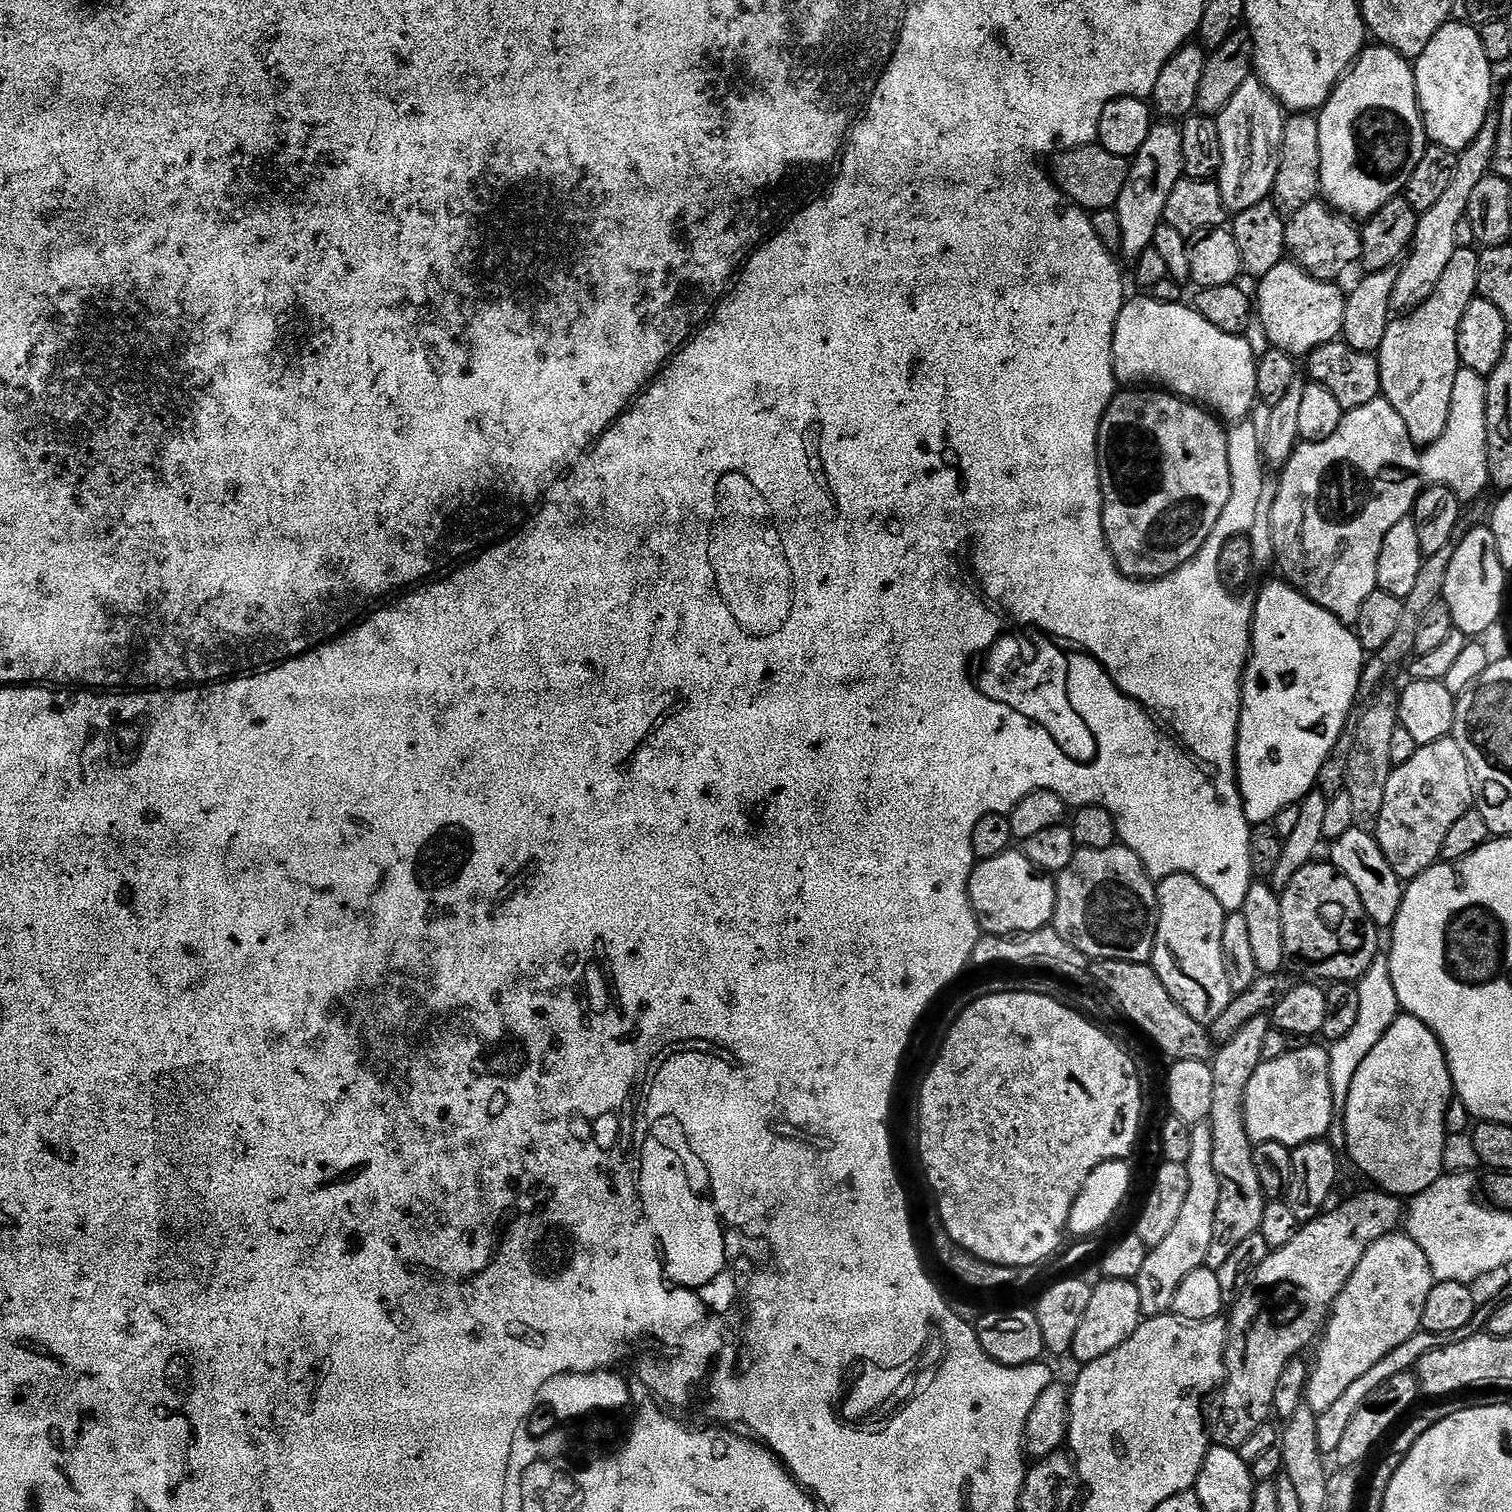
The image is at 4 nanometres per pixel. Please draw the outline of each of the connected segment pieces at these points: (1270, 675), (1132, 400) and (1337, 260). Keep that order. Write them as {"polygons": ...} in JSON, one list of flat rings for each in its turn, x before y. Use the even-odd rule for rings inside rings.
{"polygons":[[[1276,578,1273,584,1268,584,1261,590,1260,597,1254,600,1252,651,1244,670,1244,682,1240,693,1240,737,1236,739,1236,774,1240,785,1240,799,1244,801,1244,813,1249,824,1255,826,1275,821,1279,812,1299,805,1300,801,1317,787,1322,766,1335,750,1341,734,1349,727,1348,715,1351,714,1352,707,1357,707,1356,695,1365,663,1366,653,1362,650,1355,631,1338,618,1334,618,1334,614,1322,610,1322,606,1310,602,1310,598,1306,598,1297,588,1293,588,1283,579]],[[1124,390,1112,397,1108,409,1100,423,1100,433,1096,439,1096,456,1100,460,1100,489,1104,503,1104,533,1108,539,1108,548,1123,576,1131,580,1162,580,1176,572,1186,562,1193,560,1202,550,1203,544,1210,538,1218,518,1222,516,1231,492,1232,460,1228,455,1228,433,1225,425,1207,408,1193,404,1191,400,1182,400,1163,390]],[[1320,198,1314,199,1310,206,1302,206,1302,210,1287,221,1287,255,1315,280,1339,281,1339,276,1360,259,1361,229,1352,224,1355,223,1349,217,1337,214,1331,204]]]}

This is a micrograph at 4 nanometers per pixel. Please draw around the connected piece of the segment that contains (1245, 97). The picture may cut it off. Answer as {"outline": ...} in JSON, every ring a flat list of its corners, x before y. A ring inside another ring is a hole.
{"outline":[[1259,78,1242,82,1238,94,1230,98,1230,106,1215,117,1218,134,1222,138,1218,183,1222,202,1229,213,1241,212,1271,197,1274,174,1278,174,1285,119,1285,108]]}

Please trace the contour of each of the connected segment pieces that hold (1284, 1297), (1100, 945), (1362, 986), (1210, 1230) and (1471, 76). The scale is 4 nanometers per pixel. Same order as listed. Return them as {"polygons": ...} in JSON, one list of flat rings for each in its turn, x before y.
{"polygons":[[[1371,1191,1358,1193,1337,1212,1328,1210,1315,1220,1301,1223,1288,1245,1269,1251,1246,1294,1231,1305,1232,1317,1226,1320,1228,1344,1224,1347,1220,1417,1210,1428,1215,1447,1238,1450,1258,1426,1269,1423,1274,1390,1287,1364,1321,1335,1332,1304,1350,1282,1354,1270,1358,1270,1358,1262,1362,1262,1368,1247,1378,1238,1393,1235,1403,1225,1405,1201,1390,1192]],[[1117,846,1107,848,1106,850,1090,850,1089,848,1080,848,1070,862,1070,866,1066,866,1066,870,1059,873,1056,885,1056,909,1052,915,1052,924,1058,930,1058,934,1062,934,1062,938,1066,938,1066,942,1070,942,1079,950,1082,955,1097,960,1121,960,1122,962,1134,962,1135,964,1146,964,1151,961,1152,951,1156,945,1156,927,1158,926,1158,918,1160,910,1156,902,1156,884,1153,877,1149,876,1148,871,1144,868,1144,863,1138,858,1138,854,1134,854,1134,850]],[[1377,955,1376,961,1368,967,1366,974,1360,977,1356,989,1359,999,1358,1023,1350,1029,1350,1034,1346,1034,1346,1038,1335,1041,1328,1053,1332,1121,1326,1139,1337,1150,1344,1150,1348,1147,1348,1135,1344,1123,1346,1122,1346,1102,1350,1094,1350,1082,1354,1082,1354,1074,1358,1074,1358,1066,1362,1066,1366,1054,1370,1054,1370,1050,1374,1050,1374,1046,1382,1042,1382,1034,1386,1034,1386,1030,1390,1030,1390,1026,1402,1015,1387,955]],[[1207,1123,1192,1128,1190,1158,1188,1159,1188,1189,1186,1203,1178,1214,1170,1234,1157,1248,1149,1251,1146,1263,1142,1265,1142,1274,1138,1274,1134,1283,1142,1298,1142,1317,1166,1316,1172,1311,1174,1294,1194,1270,1205,1267,1210,1254,1210,1241,1214,1238,1214,1214,1216,1213,1216,1175,1212,1161,1212,1130]],[[1449,22,1442,25,1438,30,1438,34,1434,34,1434,38,1430,38,1430,46,1426,46,1426,50,1422,50,1422,54,1414,62,1414,71,1416,73,1416,97,1420,100,1420,110,1424,117,1424,129,1429,141,1435,147,1446,148,1450,152,1459,154,1464,151,1466,146,1470,146,1470,142,1474,142,1474,138,1478,138,1482,126,1489,123,1488,111,1492,108,1492,72,1494,72,1494,65,1486,58,1486,50,1482,50,1482,38,1479,31,1467,22,1456,23]]]}

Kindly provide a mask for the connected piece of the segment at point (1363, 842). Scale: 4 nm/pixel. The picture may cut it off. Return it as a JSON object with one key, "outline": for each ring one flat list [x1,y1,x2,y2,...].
{"outline":[[1354,826,1342,834,1342,838,1331,841,1330,848,1330,862,1343,876,1350,878,1354,890,1358,890,1358,898,1362,898,1362,906,1366,906,1366,914,1374,921,1377,929,1391,929,1404,901,1405,885,1398,874,1394,874,1390,862,1386,862,1386,854,1382,854,1375,835]]}

